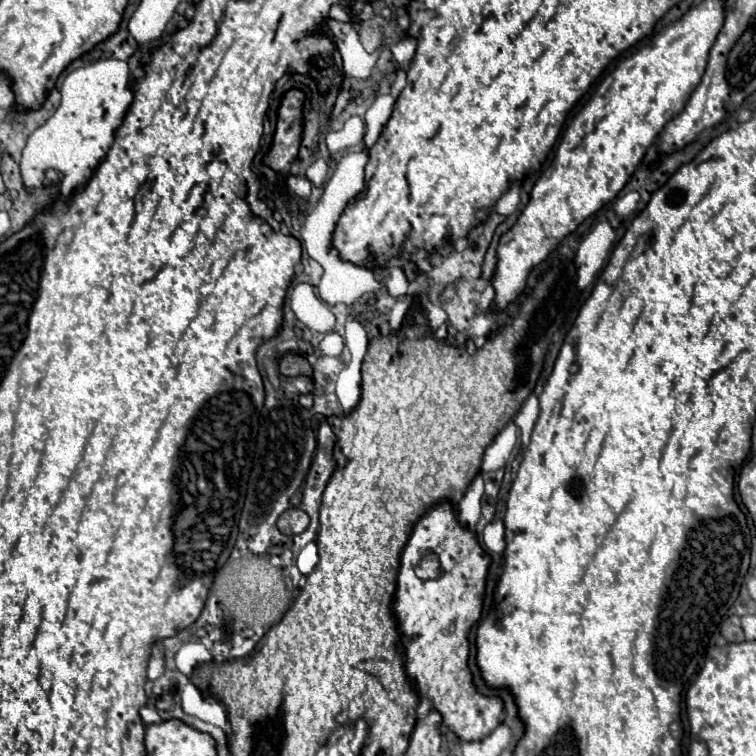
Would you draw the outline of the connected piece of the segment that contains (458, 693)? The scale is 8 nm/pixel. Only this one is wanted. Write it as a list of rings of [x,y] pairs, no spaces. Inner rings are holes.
[[[442,501],[434,507],[430,507],[420,517],[420,521],[412,529],[412,535],[410,535],[410,539],[404,547],[402,559],[400,559],[394,611],[396,611],[400,635],[402,635],[404,655],[406,655],[406,673],[416,683],[420,697],[432,699],[434,709],[442,713],[442,725],[446,729],[454,731],[456,737],[462,741],[480,741],[486,735],[490,735],[498,727],[500,715],[504,711],[504,703],[502,703],[500,695],[488,697],[476,689],[476,685],[472,681],[472,671],[468,667],[468,657],[470,657],[468,633],[474,627],[474,623],[480,619],[480,613],[482,613],[490,563],[492,563],[492,559],[480,547],[476,533],[458,521],[458,511],[454,509],[454,505],[450,501]],[[426,551],[438,553],[440,561],[442,561],[442,569],[444,569],[444,575],[438,579],[432,579],[432,581],[422,581],[414,575],[414,567],[418,565],[420,557]]]

